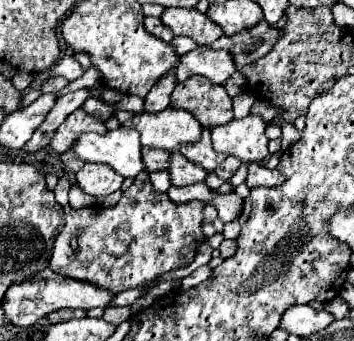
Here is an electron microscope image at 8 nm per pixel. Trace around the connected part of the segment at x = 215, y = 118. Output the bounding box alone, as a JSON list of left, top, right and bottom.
[171,75,233,127]

